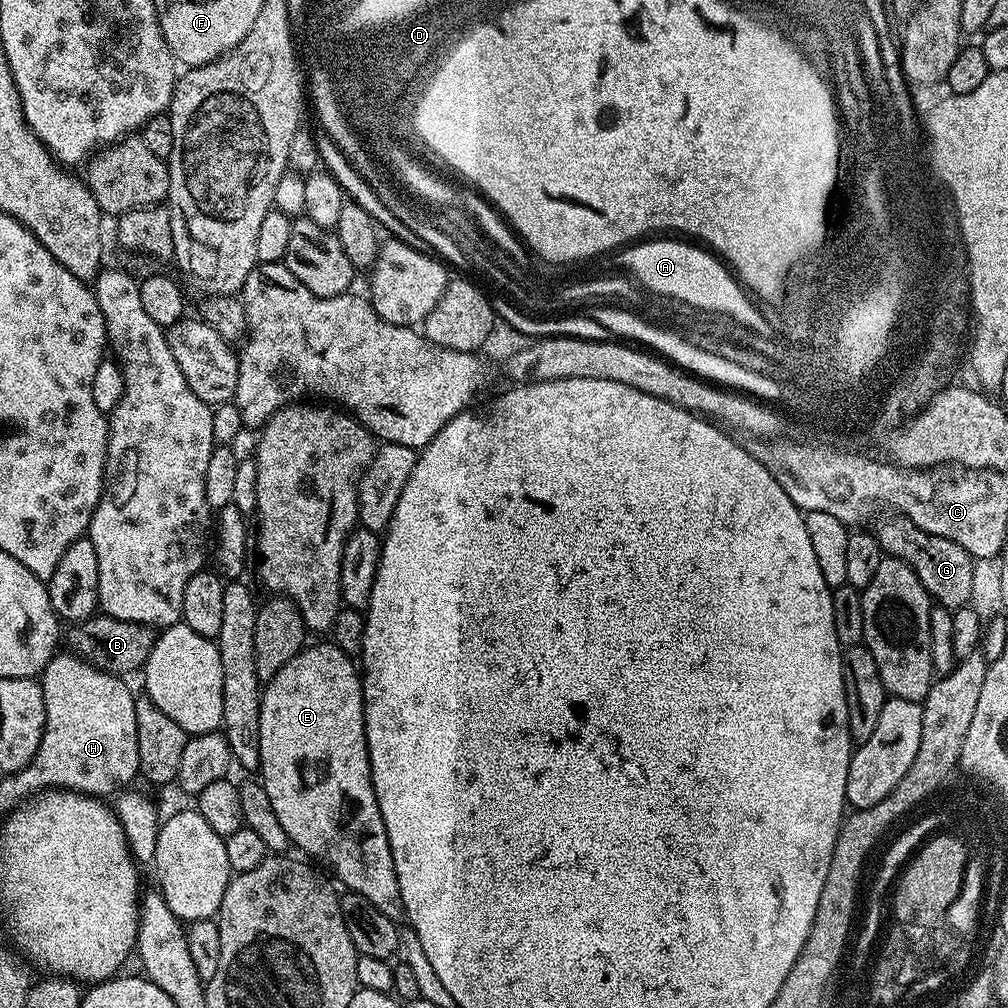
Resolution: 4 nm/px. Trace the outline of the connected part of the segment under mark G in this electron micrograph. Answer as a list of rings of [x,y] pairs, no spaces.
[[[899,514],[891,517],[878,531],[881,549],[887,555],[896,556],[906,562],[918,574],[922,586],[928,595],[941,608],[955,610],[963,608],[972,596],[972,587],[976,584],[976,572],[972,569],[974,557],[958,542],[950,542],[946,538],[931,536],[926,530],[914,526],[905,516]]]

